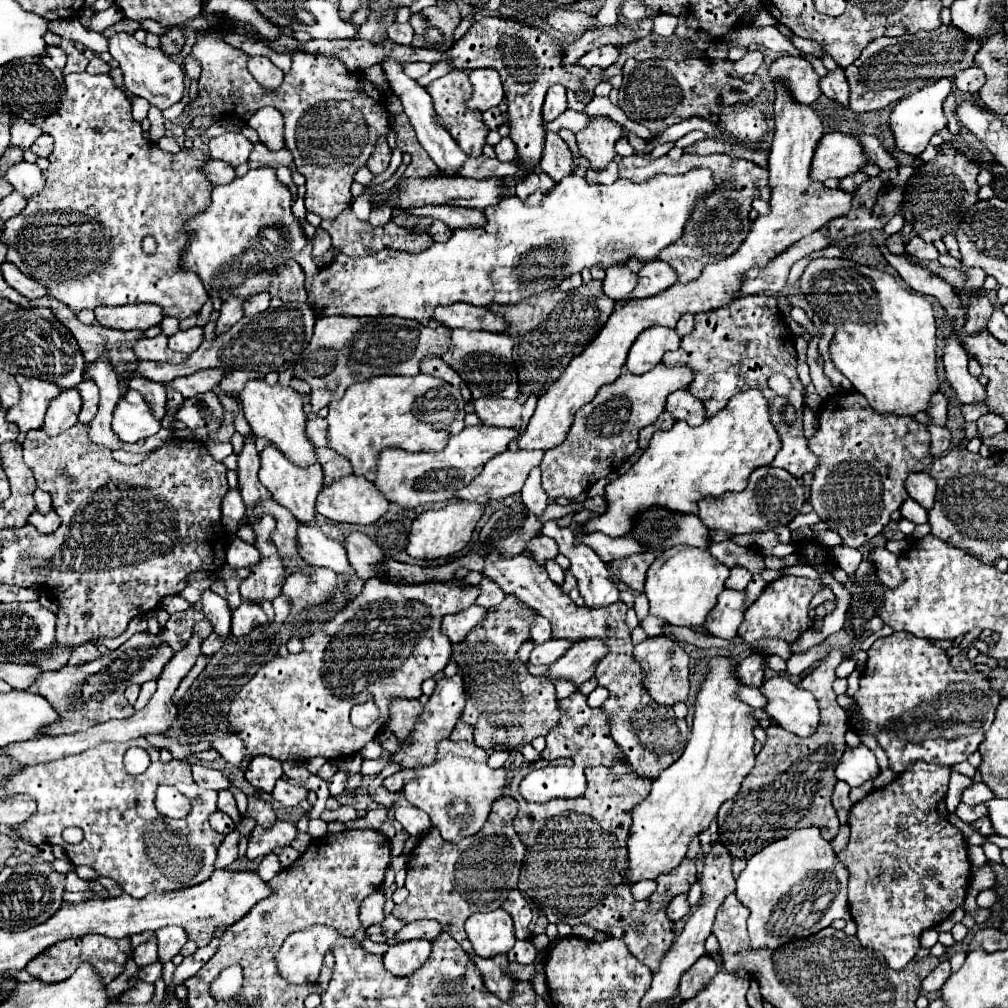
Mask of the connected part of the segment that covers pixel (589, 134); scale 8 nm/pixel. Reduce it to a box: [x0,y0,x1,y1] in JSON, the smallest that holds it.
[577,118,623,172]

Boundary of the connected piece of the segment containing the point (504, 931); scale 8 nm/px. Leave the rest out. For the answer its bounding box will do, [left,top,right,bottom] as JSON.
[465,908,517,958]

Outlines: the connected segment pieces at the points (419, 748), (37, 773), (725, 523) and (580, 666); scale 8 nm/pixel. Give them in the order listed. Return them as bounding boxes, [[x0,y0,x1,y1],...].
[[393,672,465,768],[3,738,223,898],[699,466,805,534],[541,640,607,686]]

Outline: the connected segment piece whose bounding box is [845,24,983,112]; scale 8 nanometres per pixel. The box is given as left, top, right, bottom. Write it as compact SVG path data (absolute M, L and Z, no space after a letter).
M941 24L937 30L917 34L903 34L895 38L875 38L865 46L861 56L845 68L845 78L851 88L849 106L855 112L871 112L881 110L891 102L897 102L909 94L915 94L925 84L934 83L935 80L949 76L954 79L959 70L971 68L973 58L983 42L969 38L953 24Z

